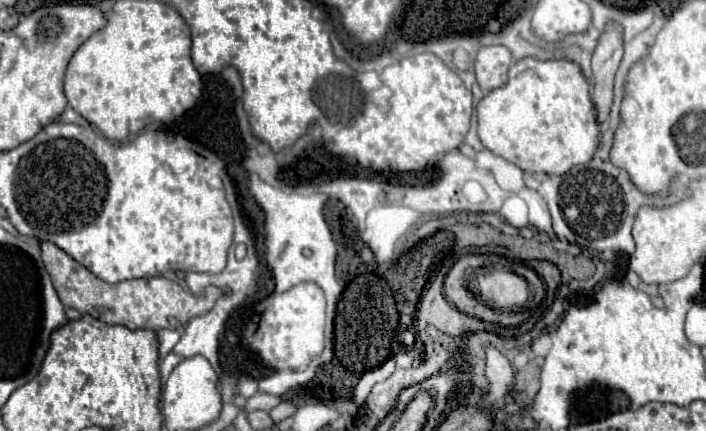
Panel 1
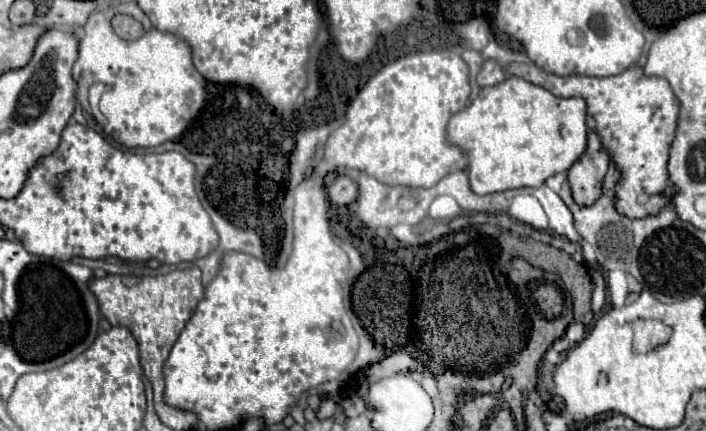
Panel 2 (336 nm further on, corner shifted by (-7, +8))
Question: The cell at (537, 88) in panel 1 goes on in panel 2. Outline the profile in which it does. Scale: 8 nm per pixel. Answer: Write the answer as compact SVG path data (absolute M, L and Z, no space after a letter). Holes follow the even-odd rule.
M511 76L501 84L481 88L479 96L461 112L453 114L447 124L447 142L461 148L467 156L469 186L475 194L493 194L511 188L537 188L549 176L567 172L571 164L587 148L587 124L585 124L585 100L583 98L557 98L549 90L535 86L523 78Z

